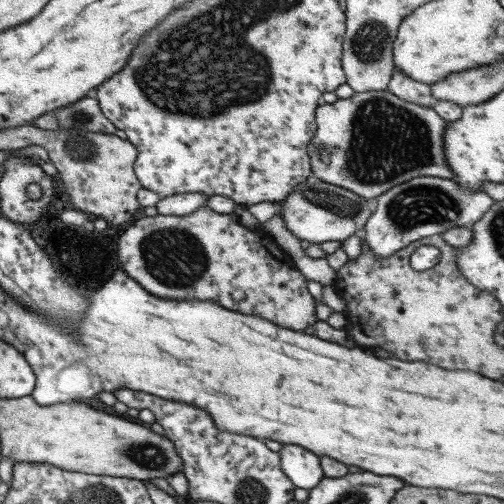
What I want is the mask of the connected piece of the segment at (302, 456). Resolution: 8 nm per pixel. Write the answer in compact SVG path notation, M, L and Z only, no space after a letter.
M281 443L281 469L300 488L312 490L322 480L323 470L319 456L295 444Z

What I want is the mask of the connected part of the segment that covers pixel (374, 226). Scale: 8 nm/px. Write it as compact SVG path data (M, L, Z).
M426 176L407 180L378 197L375 211L361 231L363 243L379 257L392 256L398 249L456 226L470 227L495 203L484 191L459 187L452 179Z

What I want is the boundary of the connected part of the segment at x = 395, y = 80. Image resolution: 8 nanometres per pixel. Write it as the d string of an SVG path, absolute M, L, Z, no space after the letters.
M400 69L394 71L388 90L398 98L410 103L431 108L436 105L436 100L431 93L430 84L420 84L417 80L405 75Z

